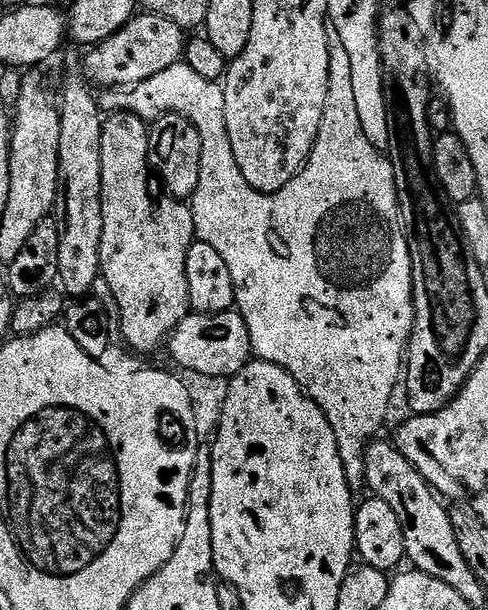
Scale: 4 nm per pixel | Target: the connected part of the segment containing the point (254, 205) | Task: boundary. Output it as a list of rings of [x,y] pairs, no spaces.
[[[332,26],[327,30],[327,50],[329,51],[329,81],[327,82],[327,102],[325,113],[319,126],[319,134],[315,138],[315,146],[309,155],[309,163],[298,172],[297,177],[283,190],[268,194],[255,190],[243,178],[243,170],[239,170],[239,162],[235,162],[235,154],[231,150],[231,138],[227,134],[227,118],[225,117],[225,90],[216,80],[208,80],[184,62],[173,64],[155,78],[147,78],[147,82],[134,84],[128,90],[105,90],[100,93],[100,107],[106,113],[130,112],[146,122],[152,122],[166,114],[187,118],[199,130],[199,142],[203,146],[203,158],[199,162],[199,186],[191,197],[193,209],[193,230],[196,239],[207,242],[207,246],[215,246],[219,254],[223,254],[223,262],[227,262],[227,270],[231,270],[231,282],[235,284],[235,308],[240,312],[247,326],[247,334],[253,347],[253,356],[265,360],[269,364],[277,364],[297,385],[311,397],[323,410],[327,422],[331,422],[331,430],[335,430],[335,442],[339,450],[339,458],[345,467],[345,477],[350,489],[364,489],[365,483],[365,450],[369,447],[373,436],[385,424],[389,416],[389,403],[393,400],[393,391],[398,391],[399,381],[403,376],[403,357],[407,352],[409,336],[413,332],[413,263],[407,246],[405,228],[401,224],[401,207],[395,190],[395,174],[388,159],[378,152],[371,142],[367,142],[367,134],[363,134],[363,126],[359,126],[359,114],[355,110],[355,89],[351,82],[351,61],[343,41],[339,38],[339,30]]]

